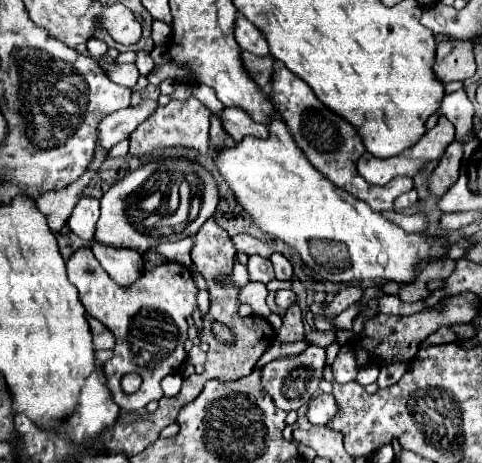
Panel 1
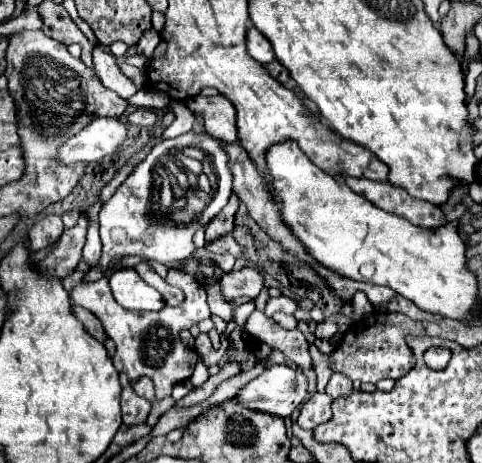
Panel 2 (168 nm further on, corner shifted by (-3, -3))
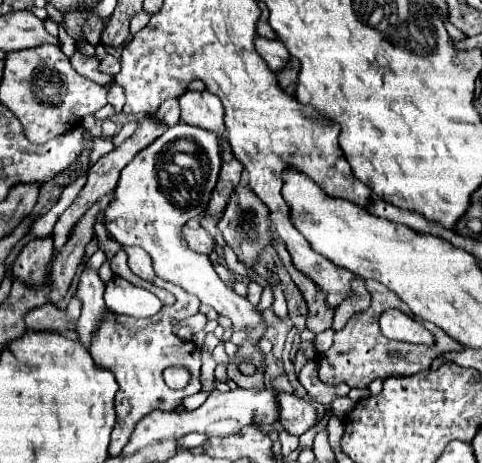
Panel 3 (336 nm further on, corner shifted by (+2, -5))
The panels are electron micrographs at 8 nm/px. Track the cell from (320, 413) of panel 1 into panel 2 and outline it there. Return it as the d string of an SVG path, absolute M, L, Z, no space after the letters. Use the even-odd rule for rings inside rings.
M326 392L314 394L310 400L306 400L302 404L302 410L300 410L300 416L298 416L298 424L302 428L306 428L306 430L314 430L316 426L328 422L332 418L330 404L332 404L332 396L330 394L326 394Z

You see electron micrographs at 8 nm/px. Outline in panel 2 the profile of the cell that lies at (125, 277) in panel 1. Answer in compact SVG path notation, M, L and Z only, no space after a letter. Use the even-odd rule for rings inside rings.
M134 268L116 270L110 276L110 288L116 302L128 310L160 310L164 306L162 296L150 288Z

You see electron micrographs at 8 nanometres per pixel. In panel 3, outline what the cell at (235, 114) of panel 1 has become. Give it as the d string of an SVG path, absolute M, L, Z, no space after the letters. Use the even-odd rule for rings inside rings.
M187 90L181 98L181 118L183 122L191 124L191 126L199 126L205 128L209 132L215 134L223 134L225 132L225 124L223 124L223 104L221 100L211 94L211 92L191 92Z

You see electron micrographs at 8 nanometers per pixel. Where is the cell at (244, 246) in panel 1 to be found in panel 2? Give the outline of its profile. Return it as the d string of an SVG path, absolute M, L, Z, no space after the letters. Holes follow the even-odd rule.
M226 234L218 240L214 240L212 244L206 246L210 252L214 254L232 254L234 258L240 258L240 256L246 256L246 250L232 238L232 234Z

